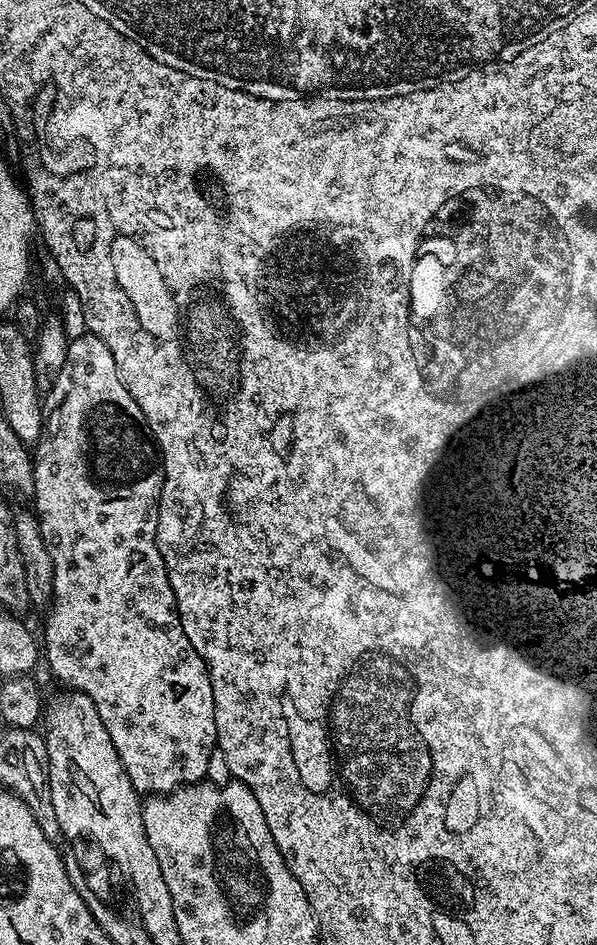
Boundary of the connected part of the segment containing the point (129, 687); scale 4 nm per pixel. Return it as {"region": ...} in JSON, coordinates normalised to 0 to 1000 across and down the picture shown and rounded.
{"region":[[[139,353],[141,356],[122,354],[114,362],[114,374],[111,375],[111,383],[107,390],[101,393],[97,399],[97,407],[101,406],[101,420],[94,423],[94,429],[89,430],[87,436],[79,437],[77,448],[74,450],[74,459],[67,462],[57,474],[57,523],[52,528],[60,532],[57,537],[60,550],[67,553],[70,561],[70,569],[77,574],[77,578],[84,582],[84,590],[90,590],[90,629],[87,630],[87,642],[79,649],[80,652],[80,674],[72,674],[70,681],[77,687],[77,703],[87,706],[87,711],[102,720],[102,725],[112,726],[116,729],[142,732],[154,740],[157,747],[164,747],[164,756],[171,756],[171,764],[178,768],[179,775],[184,777],[184,785],[191,785],[191,794],[198,794],[198,802],[204,802],[204,811],[211,815],[211,819],[218,823],[218,828],[228,833],[229,838],[236,840],[280,840],[293,836],[293,834],[307,834],[310,830],[333,830],[343,824],[347,812],[350,810],[352,798],[362,790],[362,765],[358,764],[358,730],[352,722],[352,713],[348,706],[342,704],[342,697],[332,692],[332,688],[325,688],[325,684],[318,684],[318,675],[312,675],[312,671],[305,667],[305,658],[302,652],[295,648],[295,630],[285,620],[285,612],[281,604],[275,598],[275,593],[268,588],[268,579],[261,572],[261,553],[265,552],[265,540],[268,539],[268,520],[275,513],[275,489],[268,485],[268,475],[261,472],[261,467],[255,463],[255,457],[248,453],[245,442],[238,438],[238,434],[231,430],[231,425],[224,425],[224,421],[218,421],[218,413],[211,413],[211,408],[204,404],[204,400],[198,396],[198,387],[191,387],[191,375],[184,375],[178,362],[171,362],[171,358],[152,353]]]}

